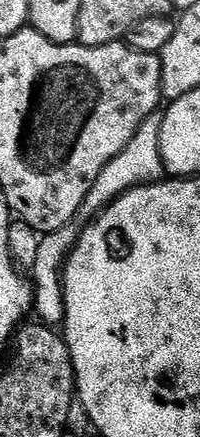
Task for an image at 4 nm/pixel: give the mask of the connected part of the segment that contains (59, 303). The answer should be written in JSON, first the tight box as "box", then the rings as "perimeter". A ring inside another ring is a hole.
{"box":[29,112,165,327],"perimeter":[[[155,112],[149,115],[137,127],[137,135],[129,139],[125,151],[109,163],[97,175],[97,183],[85,195],[85,203],[81,203],[81,211],[61,231],[45,233],[41,236],[41,247],[37,250],[37,263],[29,271],[29,280],[33,286],[33,313],[42,324],[52,327],[62,326],[65,319],[65,291],[63,290],[63,264],[67,262],[67,257],[71,253],[71,248],[79,242],[79,237],[83,233],[83,228],[103,210],[110,207],[121,195],[133,191],[142,185],[153,185],[157,181],[164,180],[165,170],[163,160],[161,159],[161,123],[163,122],[163,113]]]}

